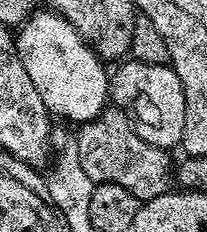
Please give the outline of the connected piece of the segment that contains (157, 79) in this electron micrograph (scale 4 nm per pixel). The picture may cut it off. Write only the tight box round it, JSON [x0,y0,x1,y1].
[110,61,186,149]

